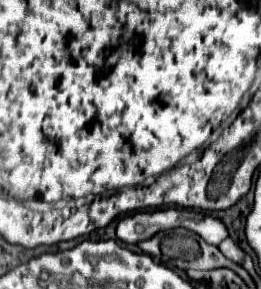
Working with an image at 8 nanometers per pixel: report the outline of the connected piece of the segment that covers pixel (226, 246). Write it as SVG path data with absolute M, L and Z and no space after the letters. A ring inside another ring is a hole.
M228 237L228 239L224 239L222 241L222 245L218 247L222 253L224 253L224 257L228 257L228 259L232 259L234 263L242 263L242 259L244 259L244 251Z

